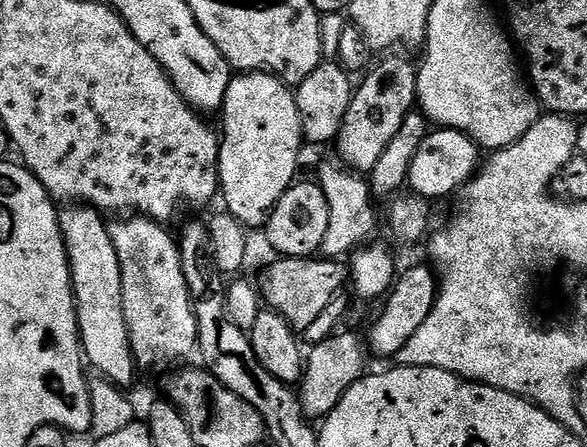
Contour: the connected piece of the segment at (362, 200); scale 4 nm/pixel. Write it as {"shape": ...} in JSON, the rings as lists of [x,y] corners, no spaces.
{"shape":[[[336,159],[321,167],[318,184],[322,191],[326,191],[326,203],[330,203],[330,227],[326,227],[323,256],[328,259],[347,258],[361,248],[376,229],[376,213],[372,210],[374,194],[369,182],[361,174],[345,167]]]}

